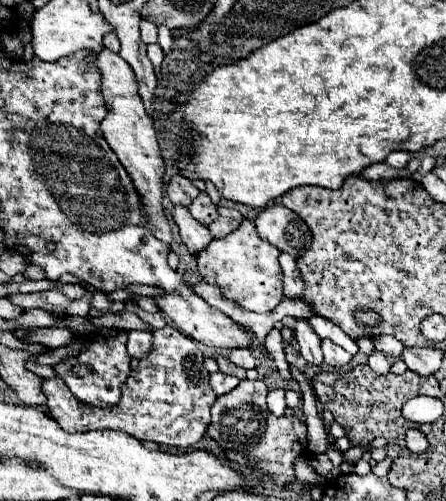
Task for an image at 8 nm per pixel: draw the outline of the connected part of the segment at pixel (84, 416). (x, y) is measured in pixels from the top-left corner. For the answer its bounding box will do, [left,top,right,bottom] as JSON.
[41,326,217,446]

